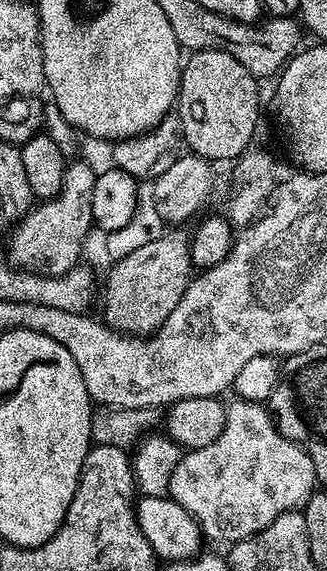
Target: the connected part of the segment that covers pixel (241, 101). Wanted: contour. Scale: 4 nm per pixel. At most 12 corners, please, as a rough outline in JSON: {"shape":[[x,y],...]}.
{"shape":[[190,53],[176,102],[185,148],[237,162],[258,129],[256,78]]}

